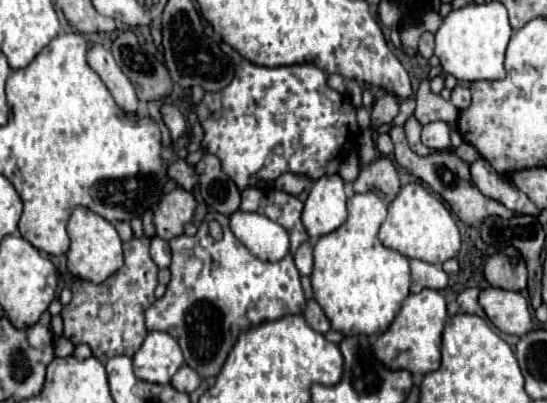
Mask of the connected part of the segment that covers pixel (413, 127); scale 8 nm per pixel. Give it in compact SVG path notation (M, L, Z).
M409 117L409 119L405 121L403 129L405 129L405 135L407 135L409 147L411 147L417 155L433 153L433 149L429 149L429 147L425 147L425 145L421 143L421 139L419 139L419 135L421 135L421 125L419 125L419 121L417 121L415 117Z

